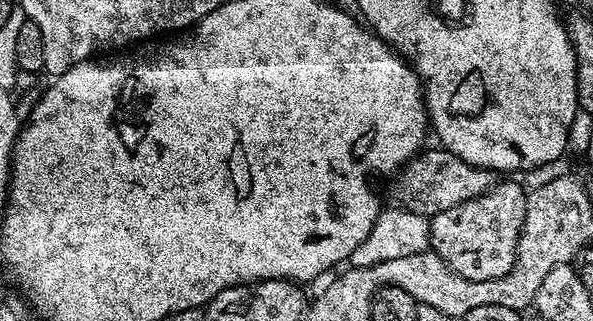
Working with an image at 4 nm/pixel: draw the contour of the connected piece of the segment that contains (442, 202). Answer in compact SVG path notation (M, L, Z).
M424 149L411 162L399 168L393 182L395 184L392 185L391 191L395 194L394 202L398 206L406 211L430 217L481 197L496 186L497 175L496 172L486 171L483 167L471 167L461 161L461 157L448 151Z

